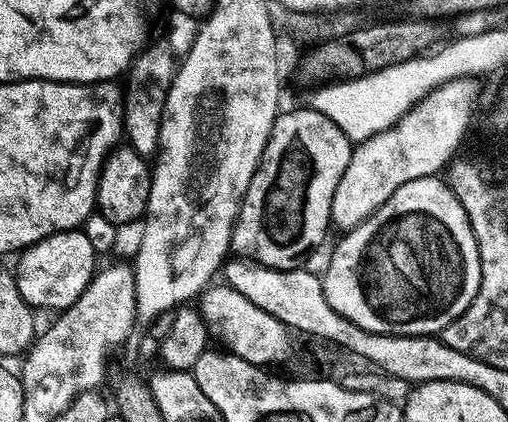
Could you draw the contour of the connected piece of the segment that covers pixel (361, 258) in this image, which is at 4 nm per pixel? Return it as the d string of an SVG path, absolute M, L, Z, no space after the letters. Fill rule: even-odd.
M441 177L421 178L412 180L396 192L392 192L390 199L379 208L376 213L366 218L360 225L352 230L347 230L341 235L338 247L330 254L330 263L326 266L326 274L321 275L324 296L328 303L341 316L352 320L352 324L359 325L370 333L380 334L410 334L410 335L441 335L442 329L452 320L456 320L472 304L474 291L480 288L480 256L478 255L478 245L474 239L474 233L470 227L470 222L466 219L466 214L459 207L458 197L450 191L449 185L445 181L441 182Z

